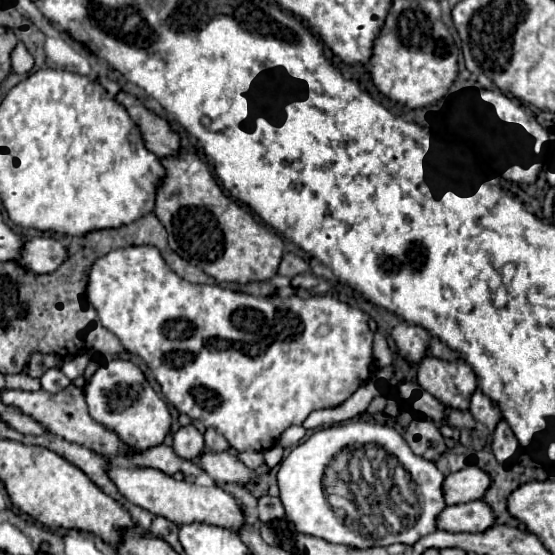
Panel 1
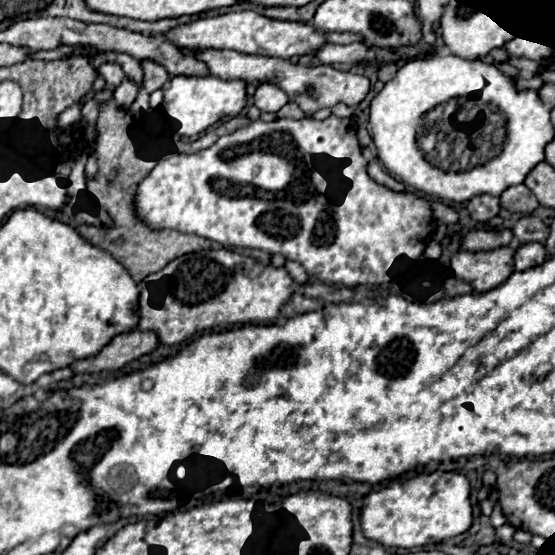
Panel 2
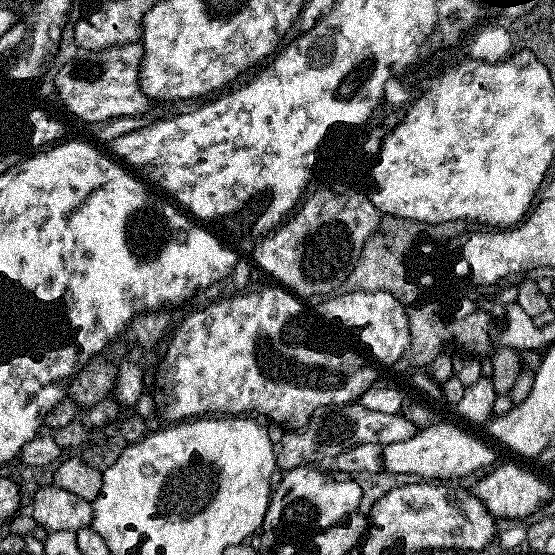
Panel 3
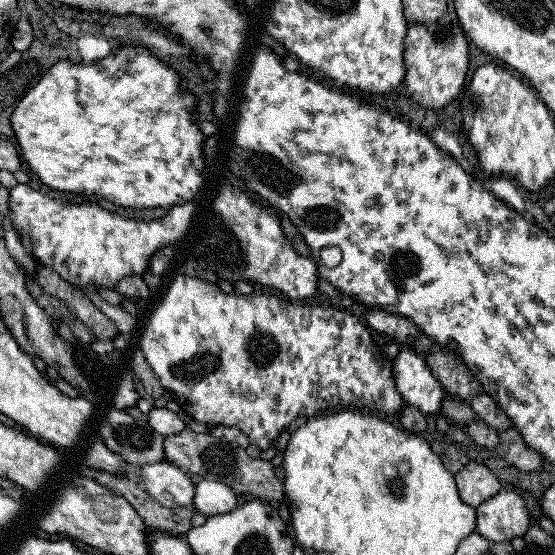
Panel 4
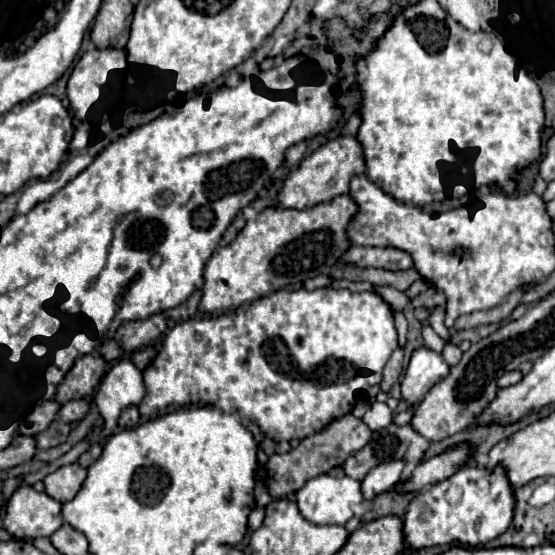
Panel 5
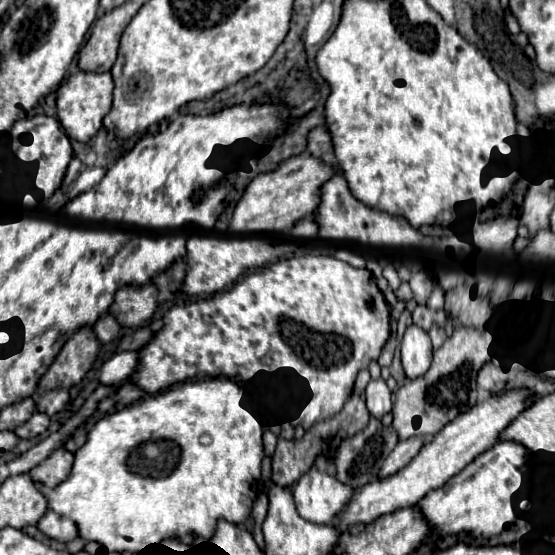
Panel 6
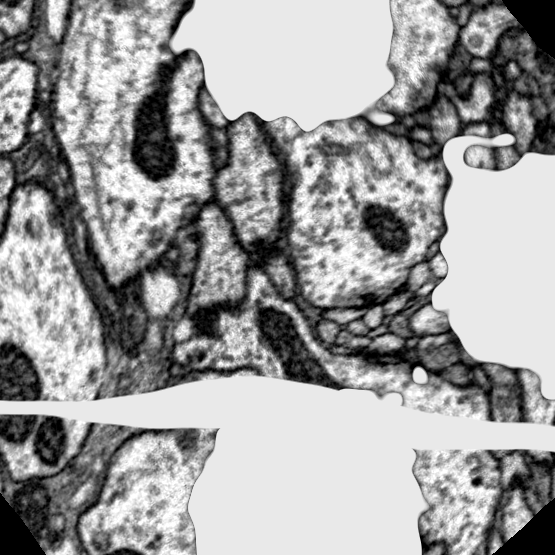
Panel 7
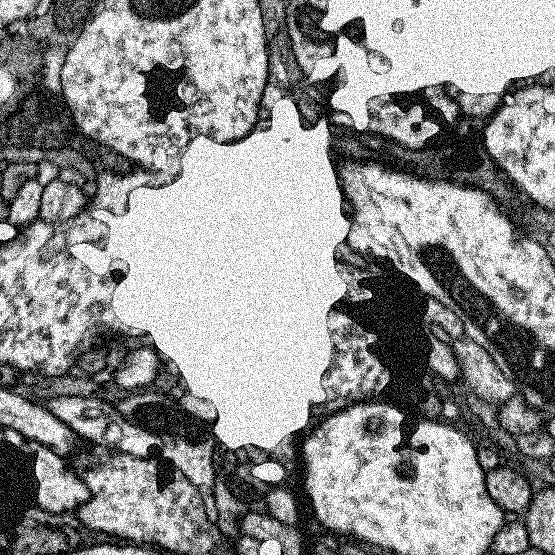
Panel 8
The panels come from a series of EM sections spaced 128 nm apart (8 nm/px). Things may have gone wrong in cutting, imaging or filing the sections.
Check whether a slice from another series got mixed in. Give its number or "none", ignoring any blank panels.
none

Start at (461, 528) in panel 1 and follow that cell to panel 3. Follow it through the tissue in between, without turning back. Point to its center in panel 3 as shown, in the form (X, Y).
(57, 509)

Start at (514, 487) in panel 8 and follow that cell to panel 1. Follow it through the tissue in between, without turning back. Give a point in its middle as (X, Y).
(469, 485)

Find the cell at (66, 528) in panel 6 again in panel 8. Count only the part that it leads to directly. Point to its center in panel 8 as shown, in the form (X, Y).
(511, 540)

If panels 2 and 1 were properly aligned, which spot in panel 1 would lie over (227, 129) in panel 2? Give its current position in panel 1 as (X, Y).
(163, 386)

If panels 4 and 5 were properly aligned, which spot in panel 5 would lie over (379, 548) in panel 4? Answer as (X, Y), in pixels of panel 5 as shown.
(169, 543)

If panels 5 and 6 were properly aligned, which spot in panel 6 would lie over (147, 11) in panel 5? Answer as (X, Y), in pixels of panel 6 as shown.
(145, 19)

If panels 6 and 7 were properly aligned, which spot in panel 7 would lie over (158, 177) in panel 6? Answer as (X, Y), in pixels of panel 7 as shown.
(108, 225)

